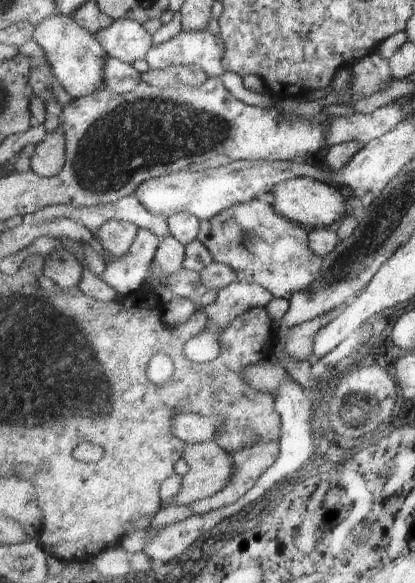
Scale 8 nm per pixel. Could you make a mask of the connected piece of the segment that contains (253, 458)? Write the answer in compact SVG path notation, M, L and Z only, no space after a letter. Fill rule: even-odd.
M260 442L256 446L248 446L246 450L236 452L233 456L236 460L236 472L234 472L232 482L216 496L202 500L202 502L194 502L192 506L189 506L194 513L205 515L236 504L246 492L250 492L260 482L260 478L264 476L268 468L276 464L276 460L280 458L280 444Z

